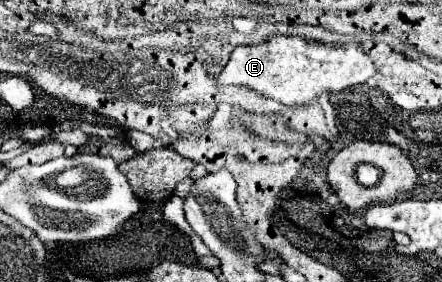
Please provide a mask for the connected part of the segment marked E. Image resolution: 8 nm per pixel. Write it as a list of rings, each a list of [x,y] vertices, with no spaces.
[[[271,36],[265,44],[237,46],[217,78],[217,86],[243,86],[283,106],[309,106],[323,92],[335,94],[367,82],[375,66],[359,44],[325,46],[297,36]]]

